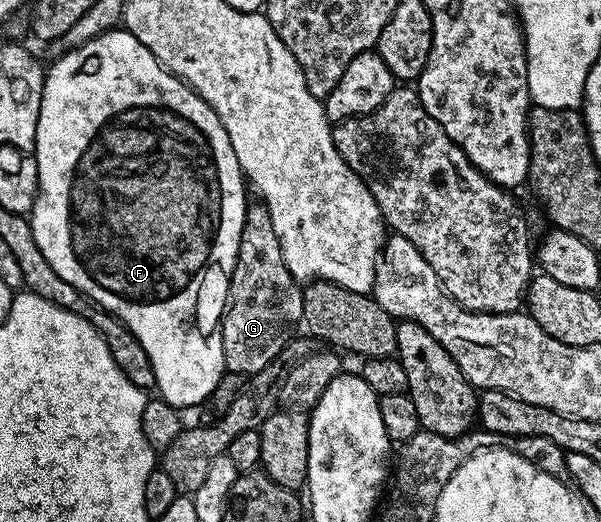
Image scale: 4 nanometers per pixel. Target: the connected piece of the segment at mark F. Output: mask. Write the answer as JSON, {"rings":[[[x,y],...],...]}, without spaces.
{"rings":[[[126,30],[106,32],[72,52],[62,53],[58,59],[52,68],[46,69],[43,77],[41,114],[37,118],[33,155],[39,175],[39,196],[29,217],[33,238],[37,238],[37,246],[41,246],[45,262],[53,266],[58,276],[65,278],[65,282],[87,295],[88,300],[112,312],[121,323],[129,326],[129,330],[133,330],[137,342],[145,346],[149,362],[153,362],[155,388],[161,399],[180,410],[195,408],[213,394],[218,380],[225,373],[221,350],[223,314],[227,307],[227,292],[231,289],[235,259],[239,253],[241,230],[249,207],[249,188],[237,162],[237,154],[233,154],[229,134],[225,134],[225,126],[221,126],[215,111],[184,80],[164,68],[163,63],[133,33]]]}

